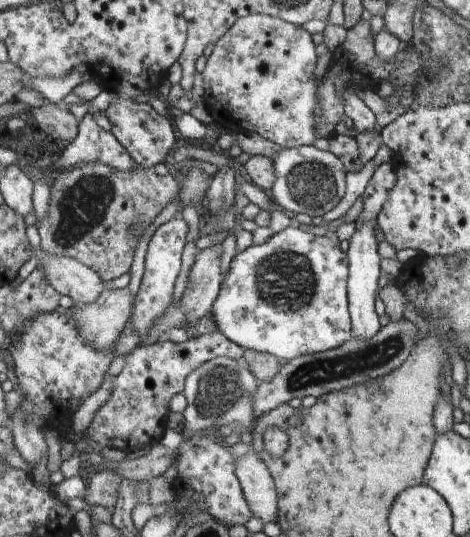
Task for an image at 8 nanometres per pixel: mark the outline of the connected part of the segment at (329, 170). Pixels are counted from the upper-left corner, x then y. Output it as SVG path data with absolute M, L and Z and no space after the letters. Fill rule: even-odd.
M314 145L282 148L274 162L277 179L269 193L279 210L288 215L300 212L322 217L342 202L348 170L335 152L323 151Z

